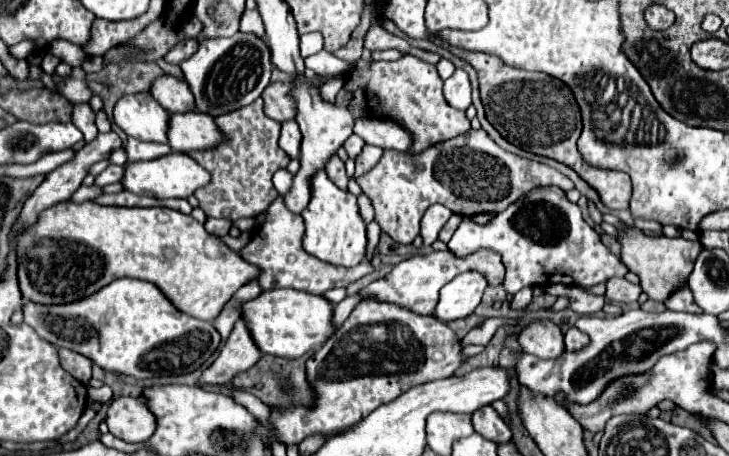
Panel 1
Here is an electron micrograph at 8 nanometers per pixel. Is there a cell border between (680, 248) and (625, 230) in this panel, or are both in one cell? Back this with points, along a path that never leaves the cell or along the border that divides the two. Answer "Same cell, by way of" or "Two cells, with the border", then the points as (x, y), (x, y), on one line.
Same cell, by way of (665, 247)

